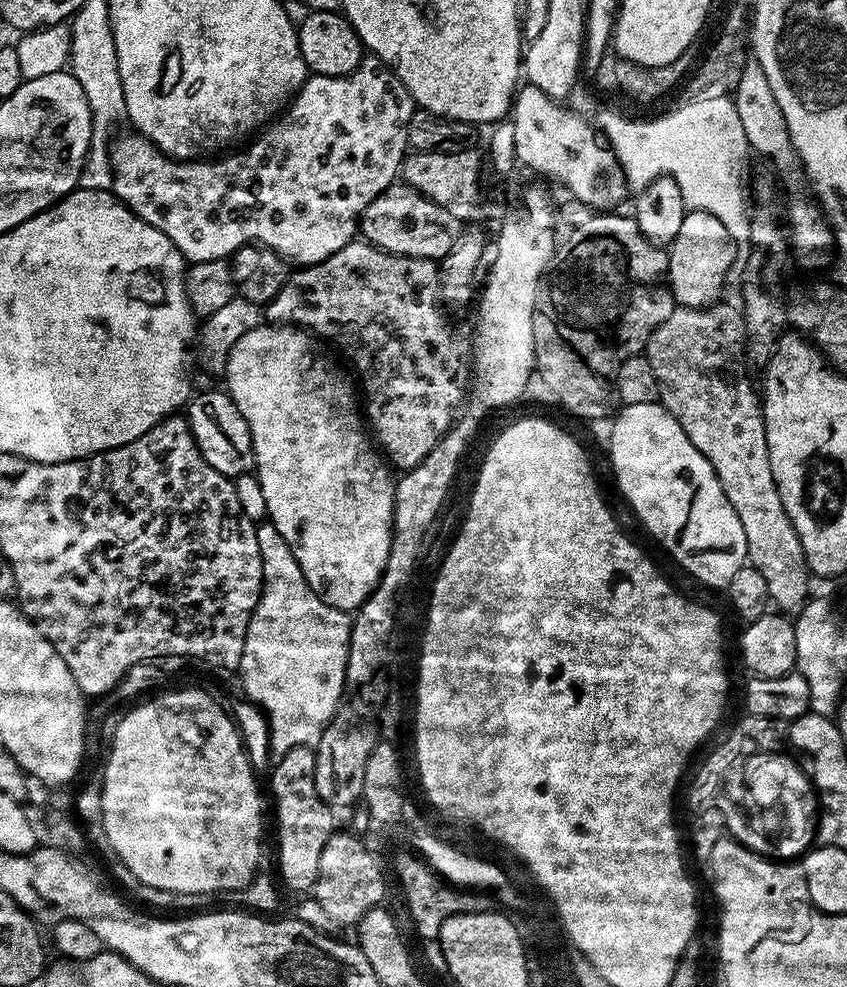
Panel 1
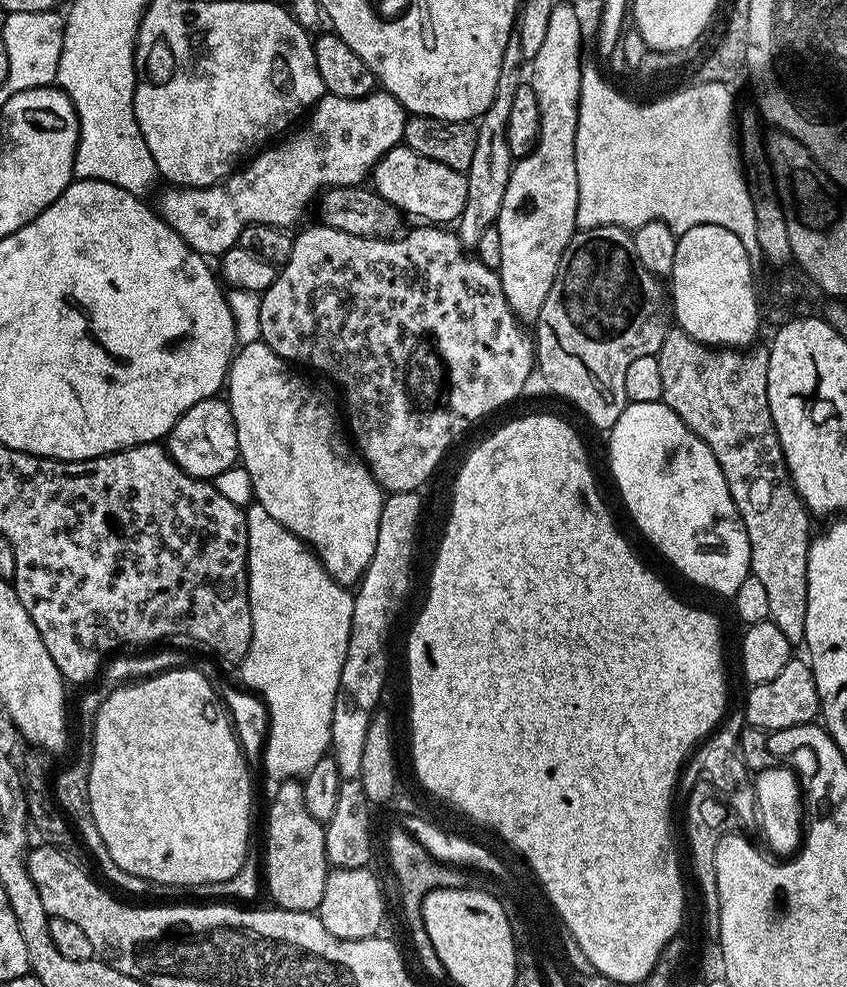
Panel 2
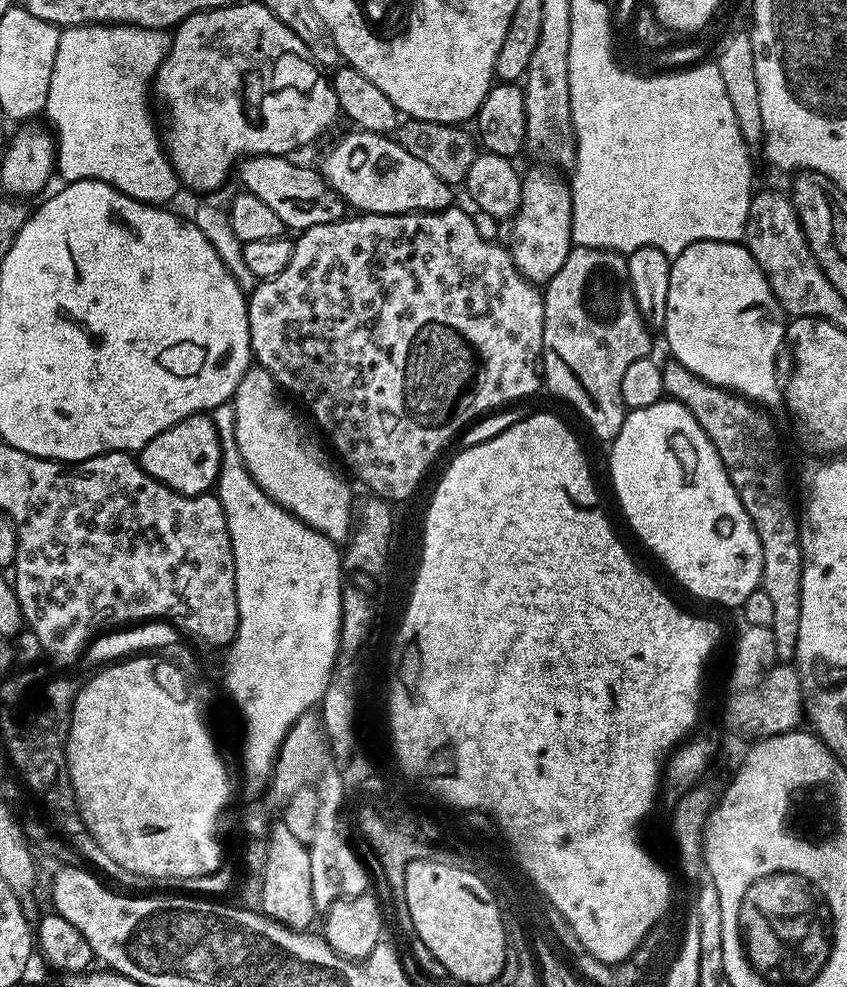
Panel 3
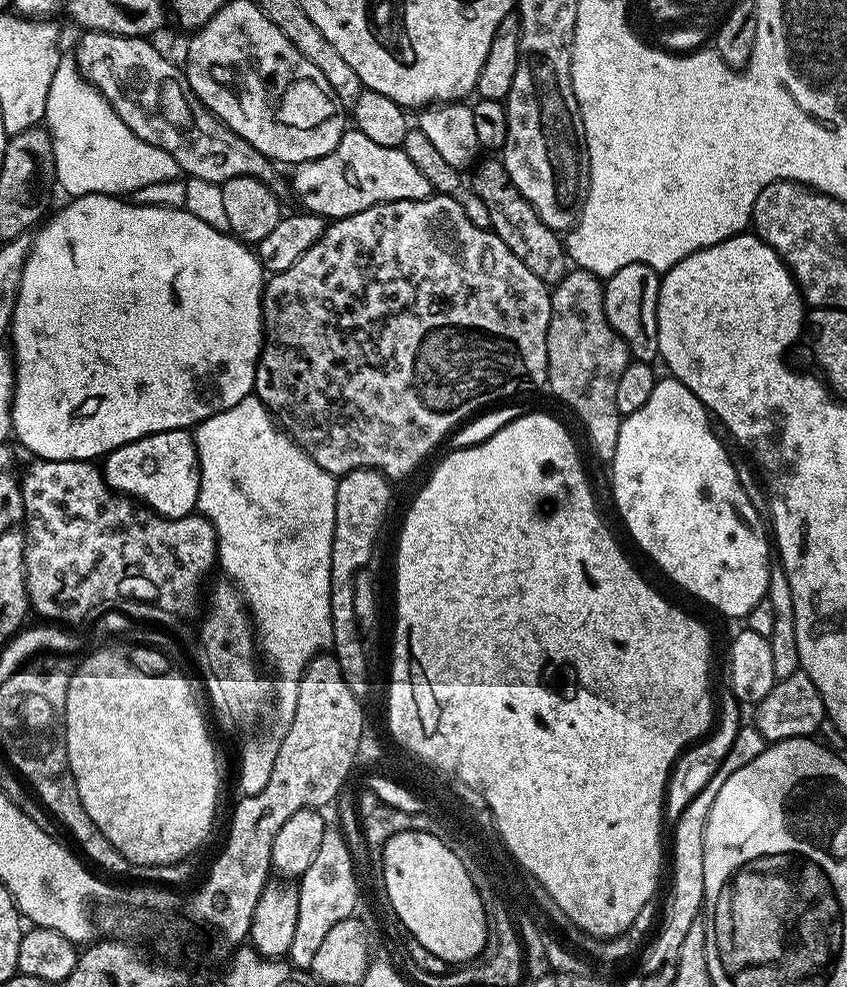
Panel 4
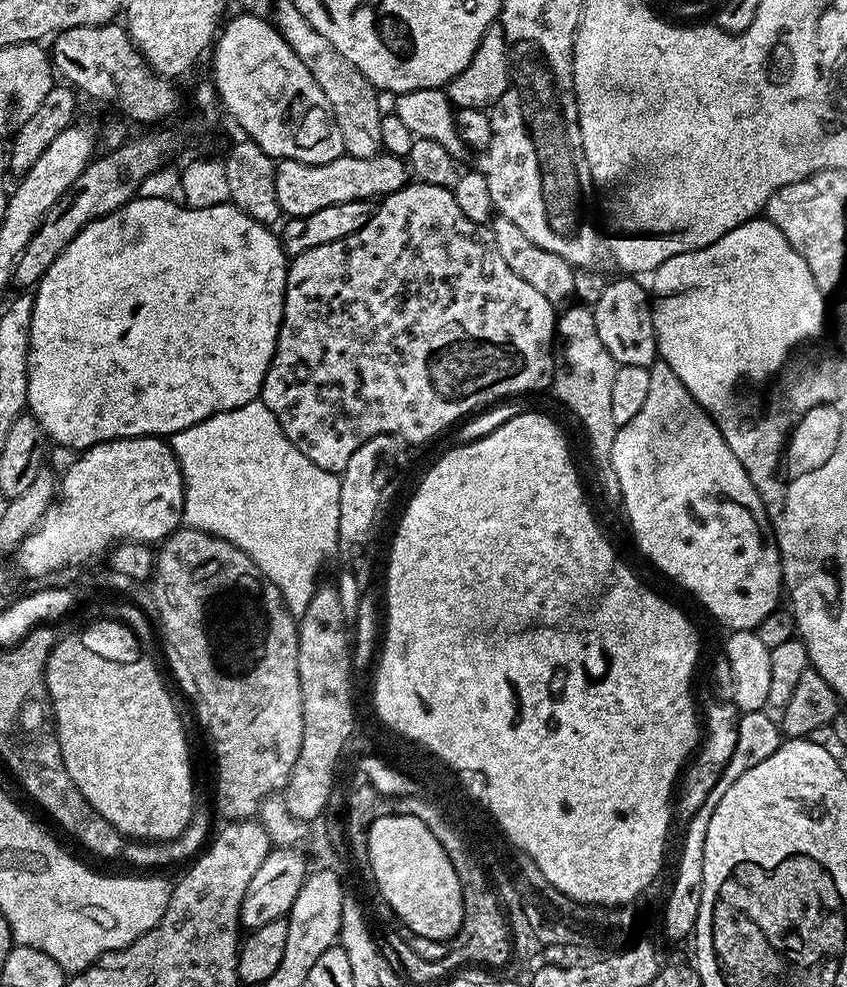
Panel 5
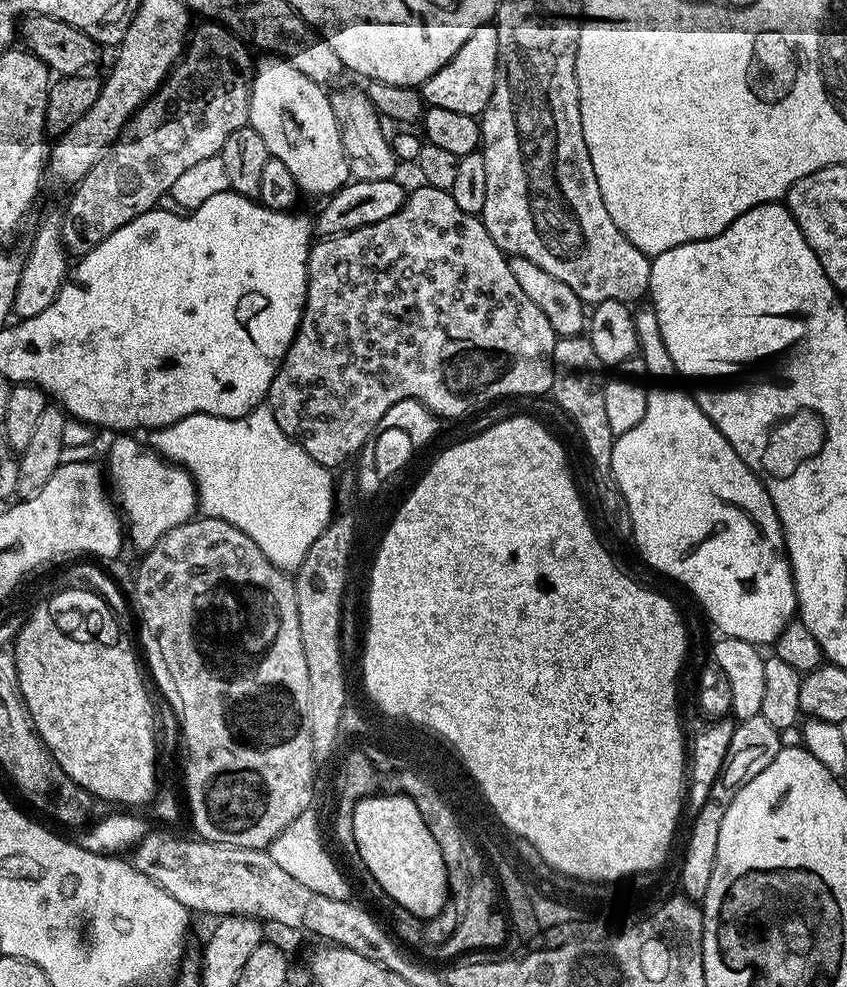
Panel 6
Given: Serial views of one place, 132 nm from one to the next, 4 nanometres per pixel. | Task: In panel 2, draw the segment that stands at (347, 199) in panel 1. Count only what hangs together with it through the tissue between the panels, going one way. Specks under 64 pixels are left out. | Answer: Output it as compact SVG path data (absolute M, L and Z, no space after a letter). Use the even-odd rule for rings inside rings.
M374 90L369 96L357 100L326 94L311 109L305 128L298 129L293 136L285 135L276 142L281 144L273 143L265 147L259 154L253 155L243 167L232 172L227 179L208 188L165 187L165 192L160 196L160 204L158 203L160 218L205 258L219 257L226 250L237 247L242 230L251 224L269 224L275 228L291 229L291 224L301 223L299 220L303 218L308 203L311 200L313 203L325 188L363 185L371 177L376 163L391 148L397 147L403 141L405 119L404 107L383 90Z

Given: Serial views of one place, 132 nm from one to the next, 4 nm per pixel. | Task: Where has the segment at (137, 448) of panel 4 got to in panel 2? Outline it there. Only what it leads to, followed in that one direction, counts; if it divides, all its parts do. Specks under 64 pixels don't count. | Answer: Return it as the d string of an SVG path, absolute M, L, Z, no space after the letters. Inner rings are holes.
M213 398L190 406L190 410L186 410L186 414L182 414L182 418L178 418L178 422L168 431L166 447L174 463L199 480L211 482L215 476L222 474L222 470L237 467L240 459L238 434L227 399Z

